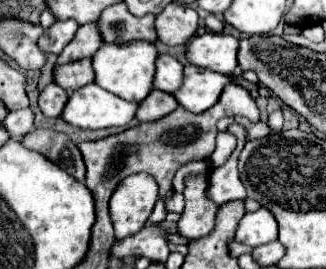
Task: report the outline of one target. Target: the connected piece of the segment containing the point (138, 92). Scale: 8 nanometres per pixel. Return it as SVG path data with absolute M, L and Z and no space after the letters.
M134 42L134 44L104 44L94 54L92 64L96 72L96 84L114 92L116 96L132 102L142 102L154 90L154 70L156 70L158 50L150 42Z

